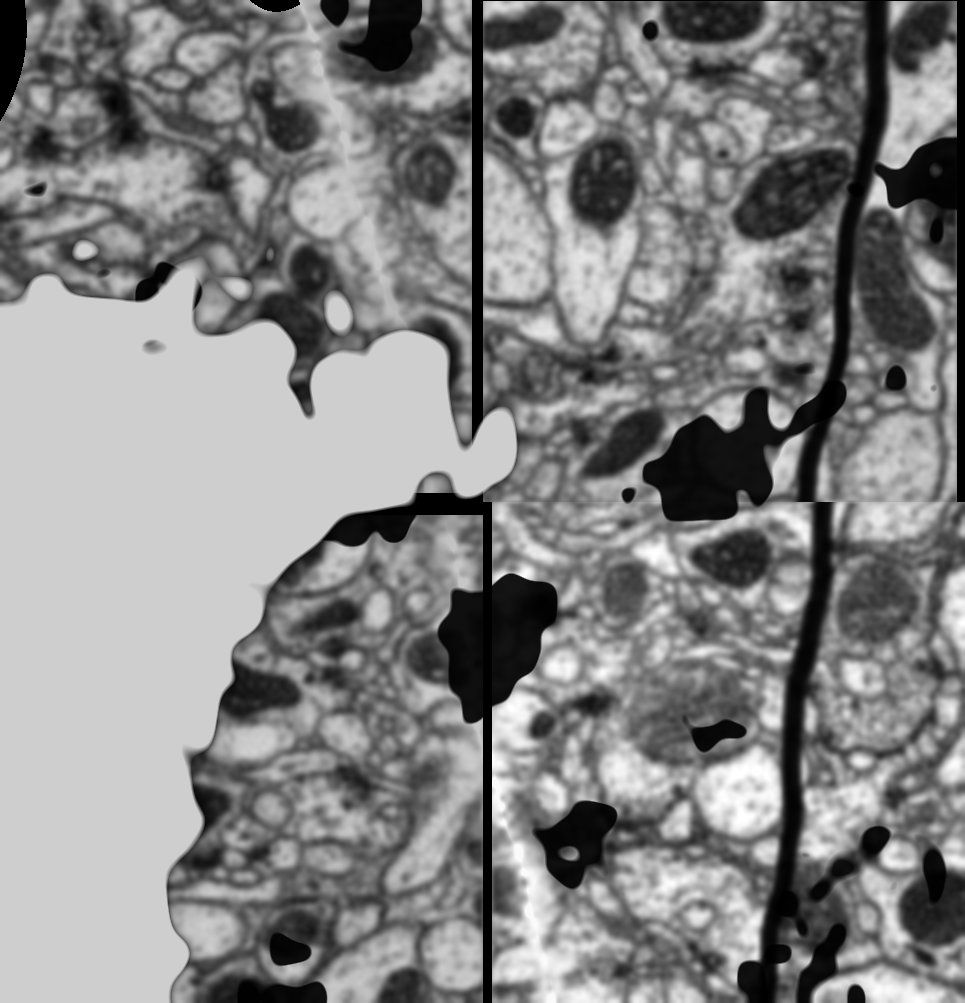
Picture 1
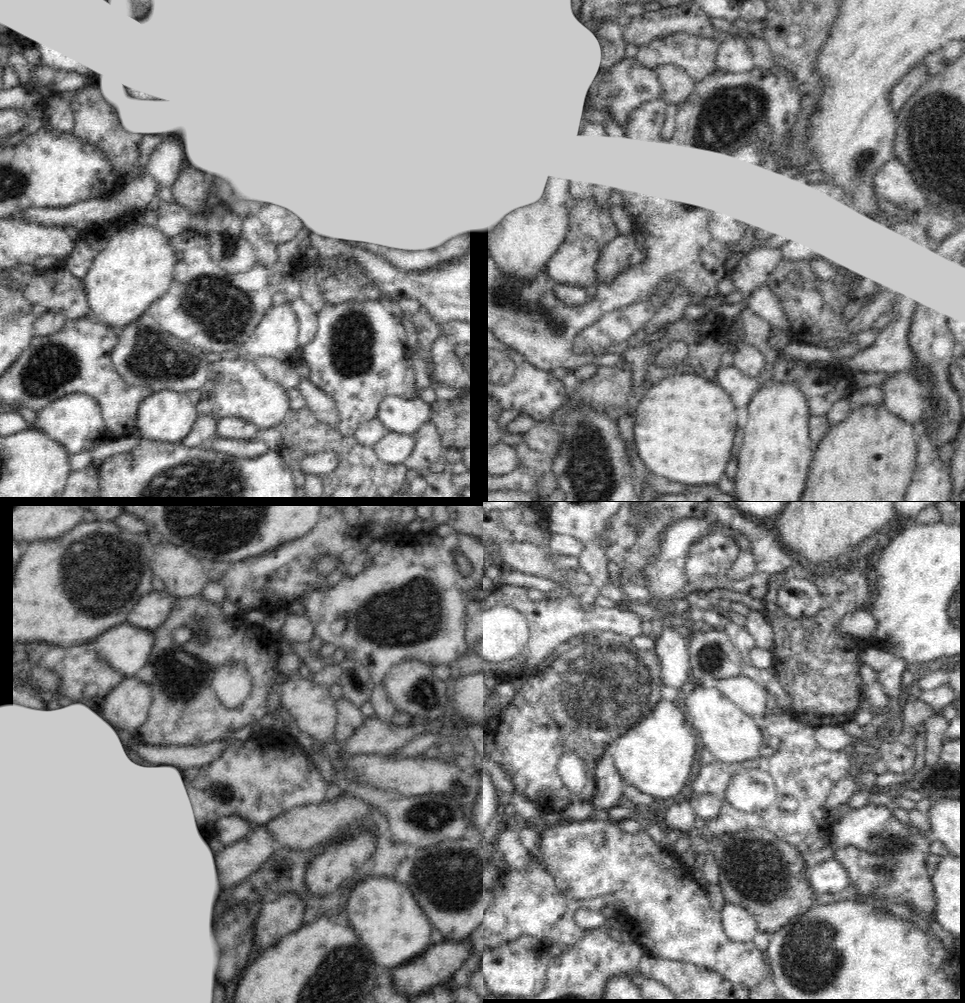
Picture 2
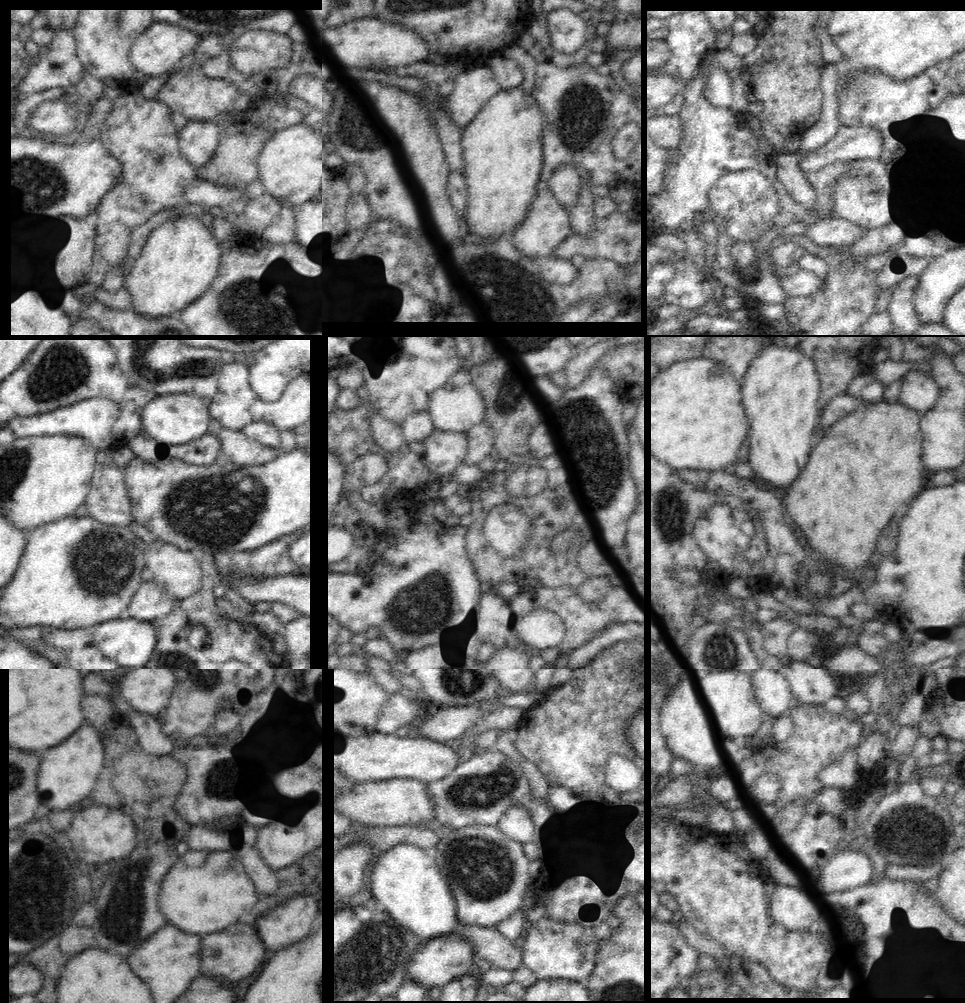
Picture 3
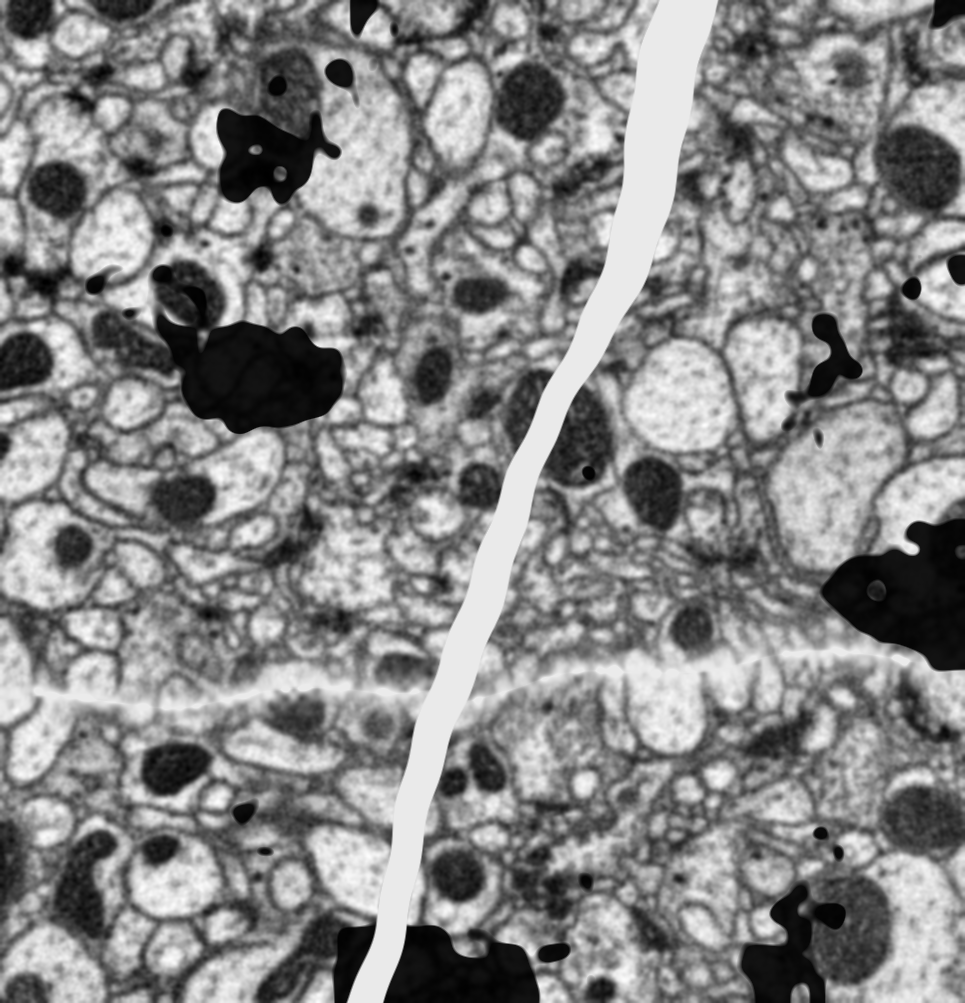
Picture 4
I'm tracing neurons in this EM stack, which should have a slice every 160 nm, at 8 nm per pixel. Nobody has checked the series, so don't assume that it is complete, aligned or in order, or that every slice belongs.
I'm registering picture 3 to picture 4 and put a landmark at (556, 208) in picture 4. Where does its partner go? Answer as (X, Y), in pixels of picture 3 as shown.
(601, 227)

